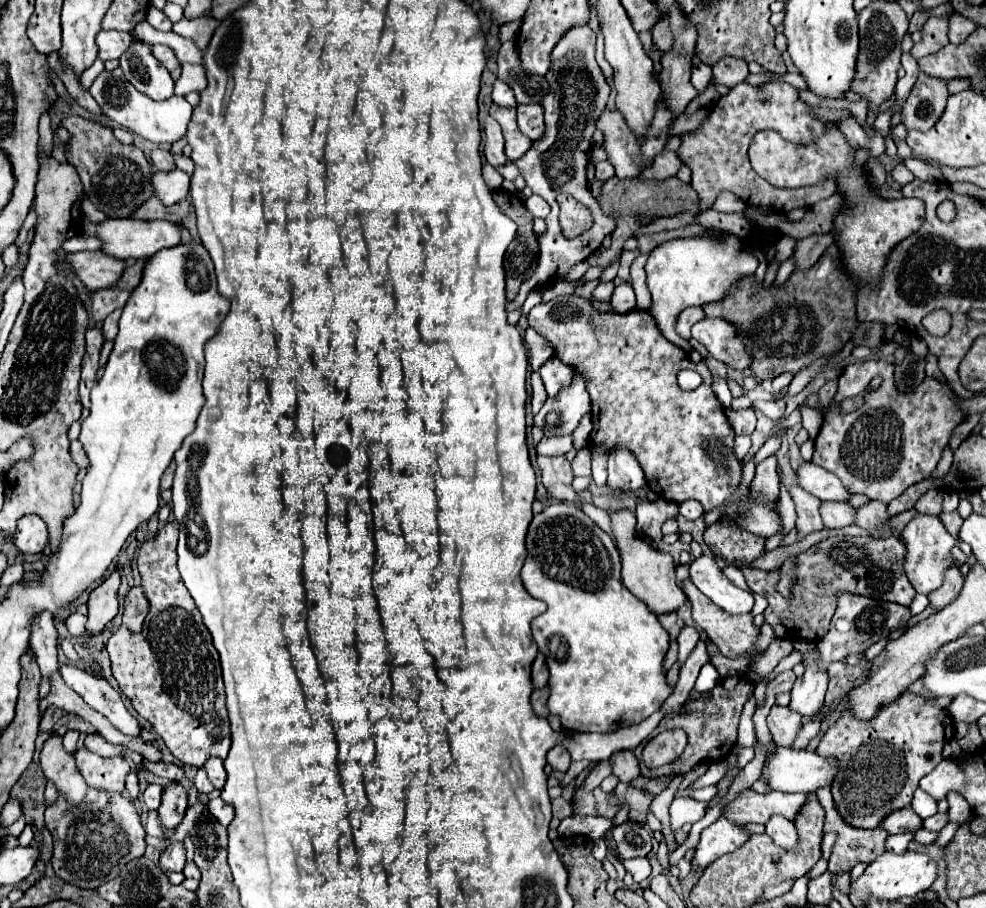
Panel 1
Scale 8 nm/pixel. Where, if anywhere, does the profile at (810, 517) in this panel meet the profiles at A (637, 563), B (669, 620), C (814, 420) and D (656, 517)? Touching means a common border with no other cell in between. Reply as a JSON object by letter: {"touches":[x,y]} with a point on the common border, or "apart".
{"A":"apart","B":"apart","C":"apart","D":"apart"}

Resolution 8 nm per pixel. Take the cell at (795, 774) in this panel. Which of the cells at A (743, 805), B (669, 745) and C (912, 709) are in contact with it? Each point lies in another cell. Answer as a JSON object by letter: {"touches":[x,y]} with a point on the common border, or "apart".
{"A":{"touches":[789,792]},"B":"apart","C":{"touches":[838,769]}}

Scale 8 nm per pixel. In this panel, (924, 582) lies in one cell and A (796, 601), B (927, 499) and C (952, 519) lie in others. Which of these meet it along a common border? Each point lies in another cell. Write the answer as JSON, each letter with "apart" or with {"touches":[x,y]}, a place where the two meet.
{"A":{"touches":[904,571]},"B":{"touches":[928,513]},"C":{"touches":[946,529]}}

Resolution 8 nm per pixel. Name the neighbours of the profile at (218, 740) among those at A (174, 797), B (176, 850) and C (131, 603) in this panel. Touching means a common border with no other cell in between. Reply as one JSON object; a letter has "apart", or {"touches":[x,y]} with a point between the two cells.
{"A":"apart","B":"apart","C":{"touches":[145,616]}}

